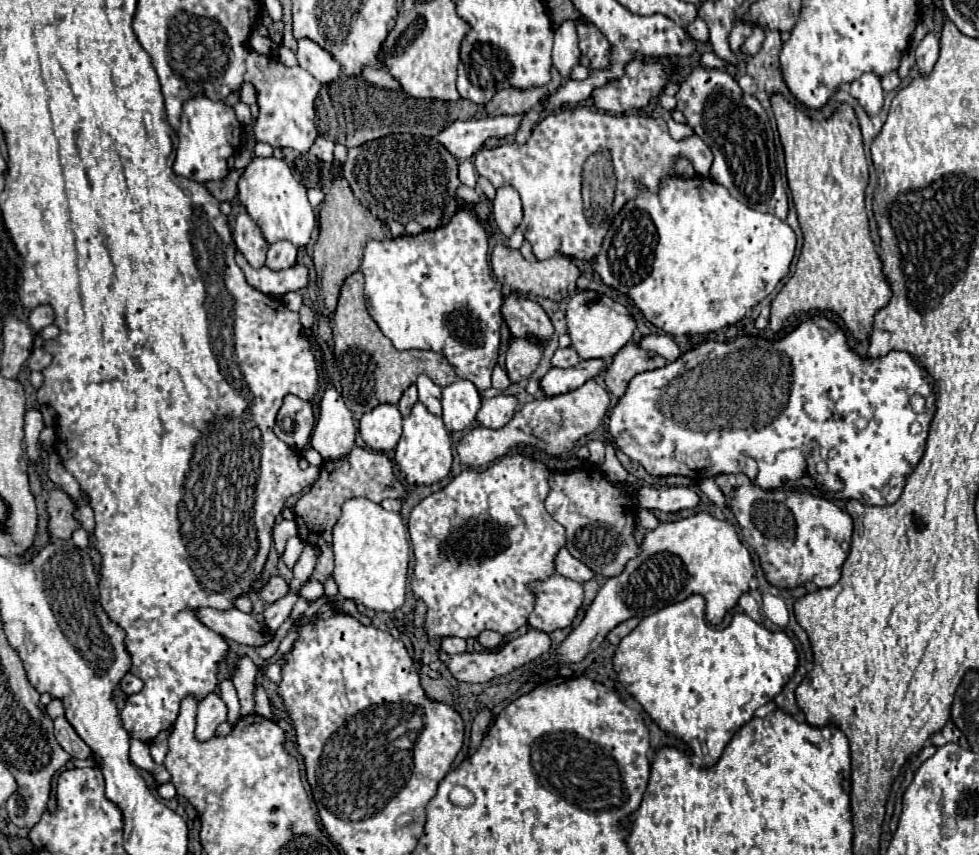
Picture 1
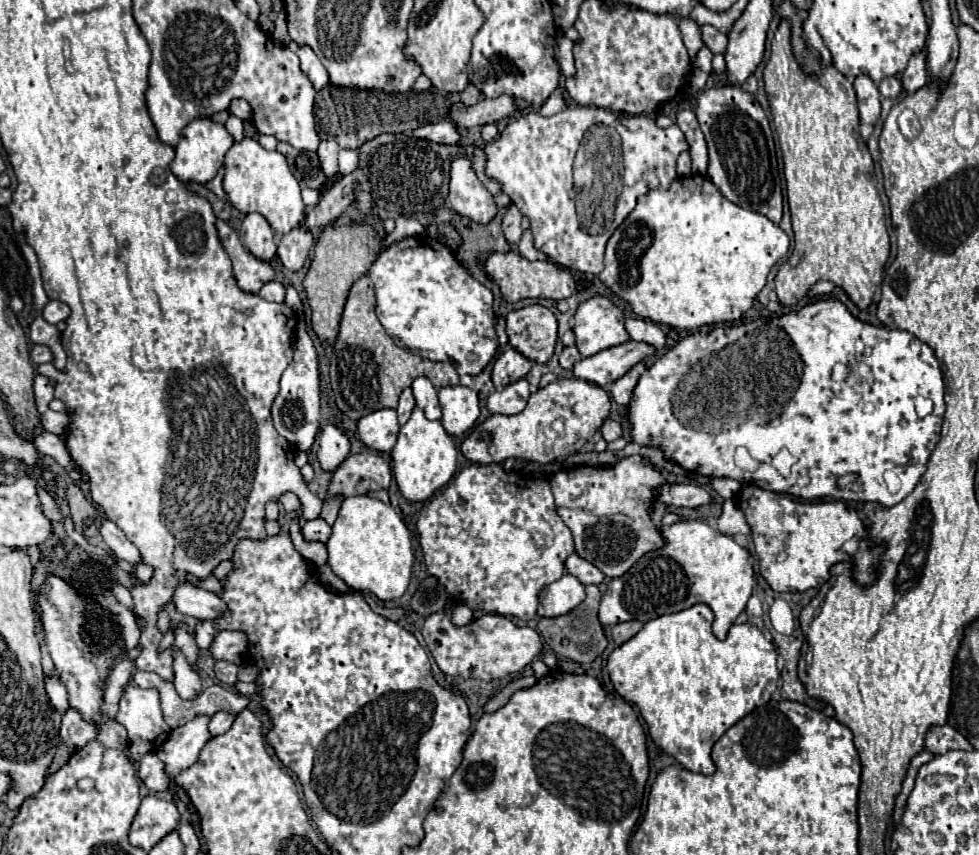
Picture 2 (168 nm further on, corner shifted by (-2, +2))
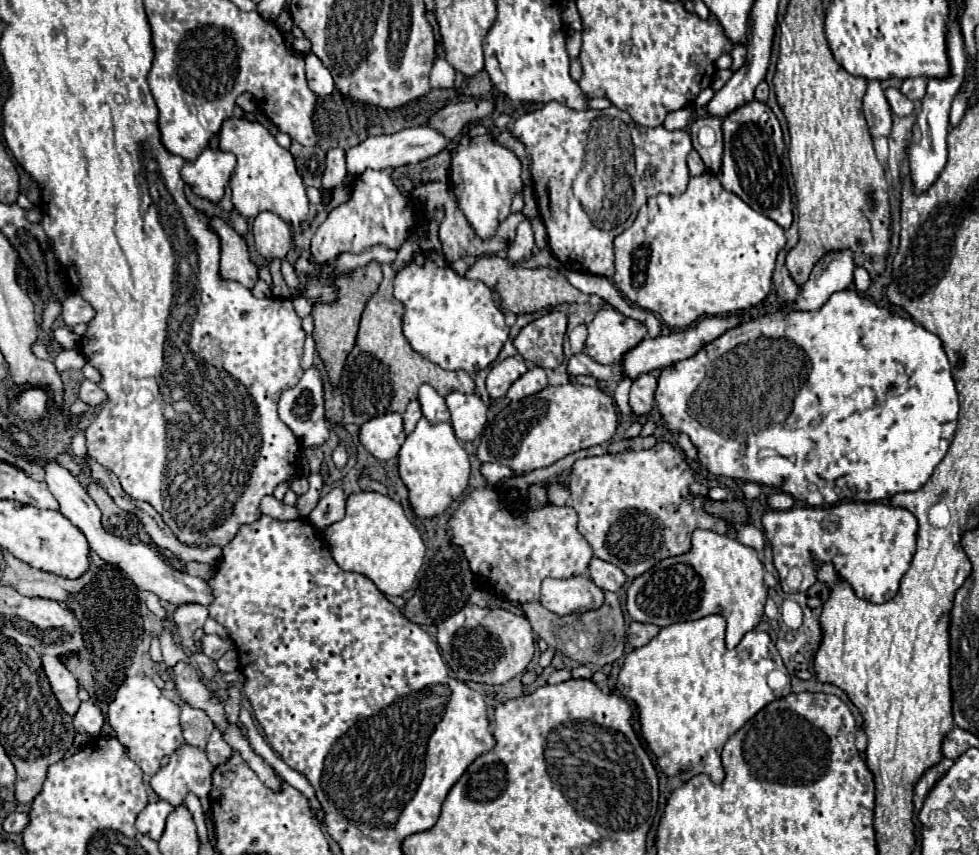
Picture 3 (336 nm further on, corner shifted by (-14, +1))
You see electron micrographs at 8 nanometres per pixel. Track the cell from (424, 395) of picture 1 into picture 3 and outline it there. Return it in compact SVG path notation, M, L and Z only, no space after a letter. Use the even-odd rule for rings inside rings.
M422 385L418 401L422 405L422 413L428 421L440 423L440 421L450 421L450 411L446 407L444 397L432 387L432 385Z

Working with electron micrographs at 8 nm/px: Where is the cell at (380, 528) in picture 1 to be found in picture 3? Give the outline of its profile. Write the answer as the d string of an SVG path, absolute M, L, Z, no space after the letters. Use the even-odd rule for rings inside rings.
M354 493L346 499L346 515L326 529L330 553L340 569L368 577L384 595L406 593L422 567L424 541L418 529L406 519L398 501L380 493Z

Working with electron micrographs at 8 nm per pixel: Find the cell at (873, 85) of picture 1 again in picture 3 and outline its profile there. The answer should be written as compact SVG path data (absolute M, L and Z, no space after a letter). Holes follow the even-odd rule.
M868 81L868 89L864 95L864 117L870 127L872 137L890 135L892 129L892 109L880 87L880 81Z

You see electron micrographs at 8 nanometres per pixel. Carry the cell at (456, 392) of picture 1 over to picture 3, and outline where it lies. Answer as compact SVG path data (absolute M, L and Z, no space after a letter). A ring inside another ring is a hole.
M450 393L446 395L446 405L452 415L452 427L460 441L474 441L484 425L488 407L476 393Z

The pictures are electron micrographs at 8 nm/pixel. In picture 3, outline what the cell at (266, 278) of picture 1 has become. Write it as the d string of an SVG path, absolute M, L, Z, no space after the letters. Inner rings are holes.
M212 217L212 229L220 237L222 245L222 259L220 259L220 275L232 281L242 283L244 287L252 289L258 281L258 265L252 261L248 245L244 237L240 237L224 219Z

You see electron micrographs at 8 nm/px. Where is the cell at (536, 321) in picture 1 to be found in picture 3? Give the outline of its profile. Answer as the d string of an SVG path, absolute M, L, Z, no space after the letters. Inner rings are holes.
M550 311L520 329L514 347L530 365L556 369L562 359L562 341L566 335L566 313Z

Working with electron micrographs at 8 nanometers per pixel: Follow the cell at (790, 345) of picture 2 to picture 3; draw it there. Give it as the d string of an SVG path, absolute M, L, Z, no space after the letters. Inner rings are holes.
M844 289L834 293L826 305L818 311L778 311L770 315L762 315L750 321L744 321L742 325L736 325L722 333L718 339L706 343L694 357L688 357L684 361L678 361L666 369L660 371L658 377L658 387L656 387L656 405L660 409L662 417L662 427L668 433L686 433L694 447L698 449L700 463L714 475L724 475L730 479L742 479L742 481L760 481L758 477L758 449L774 449L778 455L796 455L798 463L806 463L810 471L810 489L796 489L794 497L814 505L834 505L838 499L844 497L854 497L854 501L888 501L896 493L908 493L908 491L918 491L924 483L904 483L904 475L910 475L914 479L910 481L920 481L916 477L932 475L934 467L944 459L952 437L954 437L954 427L958 419L958 393L954 387L952 379L952 369L948 363L948 357L944 353L942 341L924 329L922 325L916 325L912 319L904 319L898 315L892 315L890 311L876 307L870 299L860 297L854 289ZM854 467L860 467L860 487L858 483L844 485L840 483L840 477L846 477L852 473Z

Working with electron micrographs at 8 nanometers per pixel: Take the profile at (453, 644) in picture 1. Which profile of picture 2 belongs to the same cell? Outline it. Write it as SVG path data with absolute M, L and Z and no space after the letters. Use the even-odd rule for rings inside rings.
M458 604L458 606L452 608L452 622L454 622L456 626L468 624L468 622L472 620L472 616L474 616L474 612L472 612L472 608L468 608L466 604Z

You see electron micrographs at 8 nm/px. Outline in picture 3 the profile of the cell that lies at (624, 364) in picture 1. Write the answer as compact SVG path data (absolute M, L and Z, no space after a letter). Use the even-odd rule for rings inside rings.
M644 373L638 379L634 379L630 389L630 407L636 415L644 415L652 409L654 389L656 389L656 377L652 373Z

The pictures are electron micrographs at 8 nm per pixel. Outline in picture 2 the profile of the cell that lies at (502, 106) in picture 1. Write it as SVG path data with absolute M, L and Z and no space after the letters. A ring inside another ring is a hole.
M498 96L498 98L484 98L474 106L454 104L450 108L450 120L458 128L472 128L472 126L484 126L488 122L498 122L514 112L514 102L510 96Z

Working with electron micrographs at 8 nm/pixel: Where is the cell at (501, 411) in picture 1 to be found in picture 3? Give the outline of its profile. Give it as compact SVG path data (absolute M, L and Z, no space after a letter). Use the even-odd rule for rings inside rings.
M534 367L530 369L528 373L524 373L506 393L506 399L510 401L520 401L524 397L530 397L538 391L542 391L544 387L548 385L548 379L546 379L546 371L540 369L540 367Z

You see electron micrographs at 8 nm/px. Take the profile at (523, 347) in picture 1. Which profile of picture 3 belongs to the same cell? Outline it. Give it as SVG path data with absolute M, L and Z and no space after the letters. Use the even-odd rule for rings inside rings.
M508 357L508 359L500 361L498 365L494 365L486 377L486 387L488 387L492 401L504 397L506 391L510 389L510 385L516 379L520 379L526 371L528 371L526 363L518 357Z

